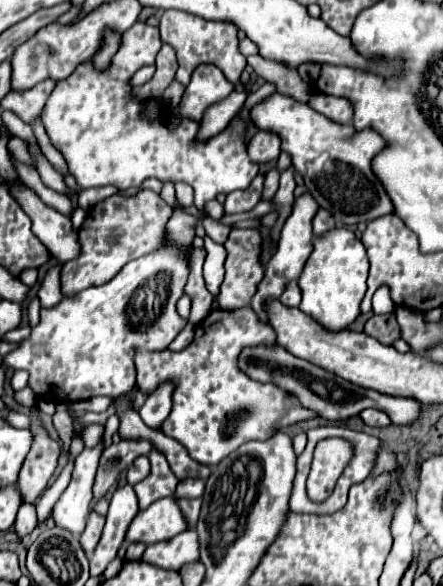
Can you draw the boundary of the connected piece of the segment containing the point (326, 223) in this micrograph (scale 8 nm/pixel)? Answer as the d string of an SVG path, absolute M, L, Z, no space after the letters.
M319 209L315 219L313 219L313 233L315 235L323 235L325 231L333 229L335 227L335 221L333 221L333 215L329 215L325 209Z

